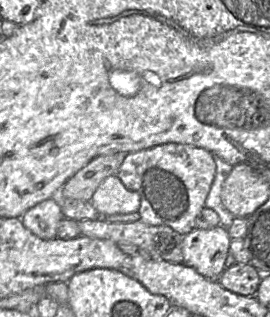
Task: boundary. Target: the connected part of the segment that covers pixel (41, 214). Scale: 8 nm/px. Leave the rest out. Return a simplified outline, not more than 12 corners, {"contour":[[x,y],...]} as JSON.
{"contour":[[57,198],[26,210],[20,221],[41,239],[57,237],[64,218]]}

